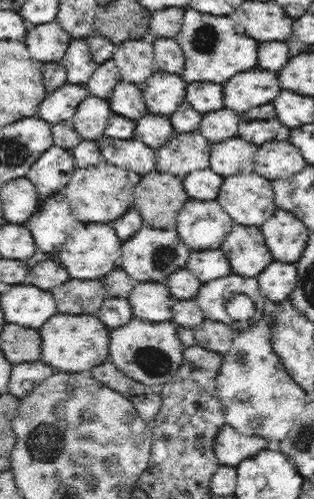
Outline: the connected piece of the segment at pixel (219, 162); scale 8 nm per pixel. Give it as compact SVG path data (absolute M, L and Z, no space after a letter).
M234 137L210 144L210 168L223 177L250 174L258 145Z

